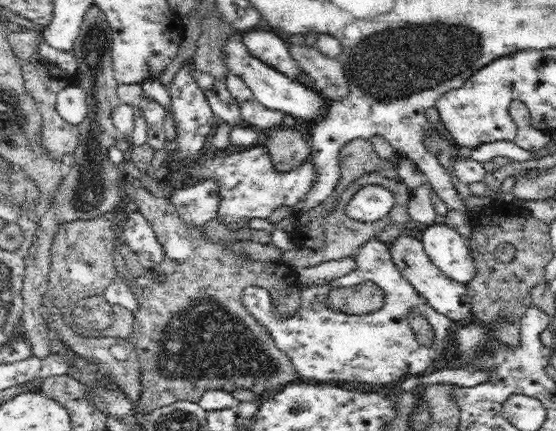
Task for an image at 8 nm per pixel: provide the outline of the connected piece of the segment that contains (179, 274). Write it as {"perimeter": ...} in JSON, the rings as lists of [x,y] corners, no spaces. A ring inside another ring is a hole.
{"perimeter":[[[122,180],[123,196],[134,200],[150,223],[158,242],[163,248],[163,261],[140,278],[132,279],[129,287],[138,301],[134,314],[133,332],[128,338],[138,353],[141,364],[142,390],[136,408],[152,412],[178,401],[199,403],[208,390],[234,392],[248,388],[258,398],[268,392],[270,396],[280,392],[286,384],[301,380],[292,366],[291,358],[280,350],[267,328],[248,312],[242,303],[243,290],[248,286],[262,286],[272,297],[272,307],[280,317],[293,315],[300,306],[300,283],[298,273],[281,260],[266,259],[262,262],[243,258],[229,250],[230,242],[220,244],[200,233],[198,227],[182,223],[169,197],[153,195],[146,187],[136,182]]]}

